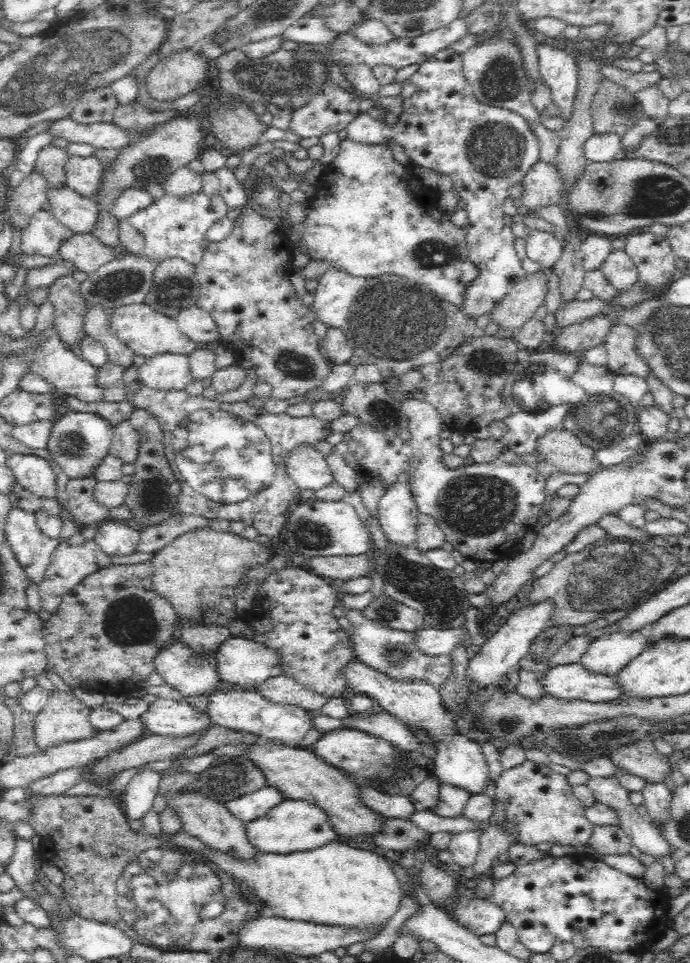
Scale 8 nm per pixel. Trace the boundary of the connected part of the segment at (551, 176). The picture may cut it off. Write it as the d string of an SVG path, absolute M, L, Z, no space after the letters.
M538 160L523 178L521 201L528 209L562 203L564 184L555 165Z

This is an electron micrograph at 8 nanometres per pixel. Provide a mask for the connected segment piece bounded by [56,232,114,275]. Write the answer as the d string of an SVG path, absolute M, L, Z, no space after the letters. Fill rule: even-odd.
M92 233L75 234L66 240L56 258L74 264L78 271L90 275L114 258L114 251L103 247Z

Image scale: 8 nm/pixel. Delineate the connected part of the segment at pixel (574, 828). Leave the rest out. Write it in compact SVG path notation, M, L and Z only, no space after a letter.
M525 760L522 765L504 770L495 786L506 818L518 833L518 842L530 846L541 842L576 846L586 845L589 841L595 825L586 820L586 806L574 797L564 774L556 774L550 767Z

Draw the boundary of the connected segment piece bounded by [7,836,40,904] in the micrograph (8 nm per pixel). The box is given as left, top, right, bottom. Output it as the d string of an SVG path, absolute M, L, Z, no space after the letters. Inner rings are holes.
M15 837L14 854L8 862L7 872L15 881L15 886L21 896L28 897L38 904L40 893L33 889L35 877L35 850L29 840Z

